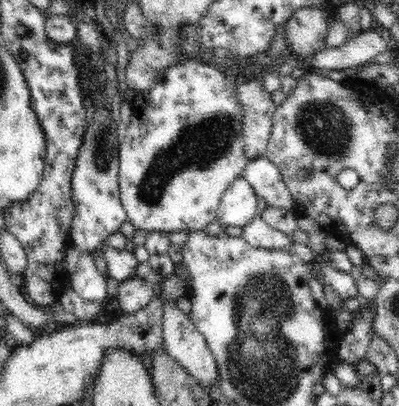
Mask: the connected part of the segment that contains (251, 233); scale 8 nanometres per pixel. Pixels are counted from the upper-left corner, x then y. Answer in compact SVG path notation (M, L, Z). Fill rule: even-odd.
M260 215L254 216L249 224L242 227L242 238L257 248L271 249L290 248L292 236L270 227Z

